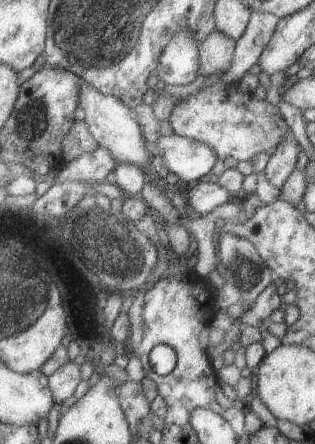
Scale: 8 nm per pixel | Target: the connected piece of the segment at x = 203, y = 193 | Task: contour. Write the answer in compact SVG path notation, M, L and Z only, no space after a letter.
M207 182L198 183L184 192L187 194L186 204L192 216L204 216L233 199L233 196L222 186Z

